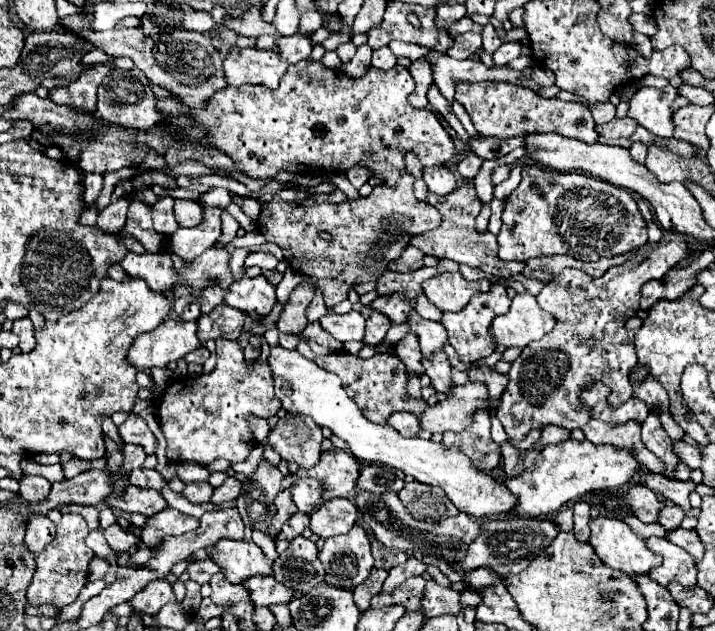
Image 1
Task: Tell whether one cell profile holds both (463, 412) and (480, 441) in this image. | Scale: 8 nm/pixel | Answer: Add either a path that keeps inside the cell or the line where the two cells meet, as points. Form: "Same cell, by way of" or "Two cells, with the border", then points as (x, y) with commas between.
Two cells, with the border (443, 434), (447, 432), (461, 433), (472, 425), (473, 418), (477, 412), (490, 412)

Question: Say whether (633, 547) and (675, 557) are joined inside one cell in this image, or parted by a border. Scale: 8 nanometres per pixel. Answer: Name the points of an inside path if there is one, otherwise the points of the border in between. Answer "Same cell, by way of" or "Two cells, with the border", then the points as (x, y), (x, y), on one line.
Two cells, with the border (645, 540), (648, 549), (660, 554), (662, 558), (662, 564), (649, 570), (648, 574), (646, 574)

